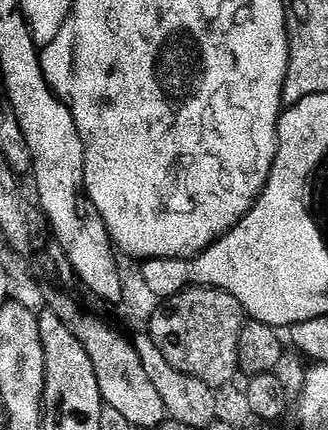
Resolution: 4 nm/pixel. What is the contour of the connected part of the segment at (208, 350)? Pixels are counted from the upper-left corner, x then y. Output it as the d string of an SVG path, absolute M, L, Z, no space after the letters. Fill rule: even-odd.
M192 287L184 289L175 297L168 297L162 302L159 310L151 313L149 336L161 351L161 355L177 371L185 371L185 375L193 375L193 379L201 379L201 383L212 387L227 385L239 373L237 359L237 343L245 324L245 314L241 303L233 295L220 289Z

